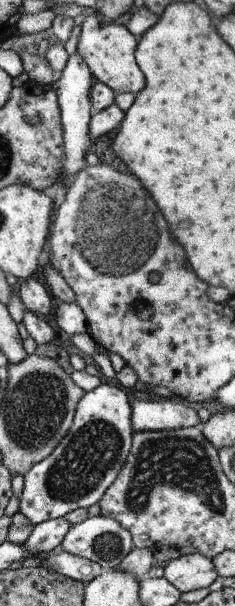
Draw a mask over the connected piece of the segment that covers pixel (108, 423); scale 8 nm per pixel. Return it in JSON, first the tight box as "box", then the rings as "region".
{"box":[18,381,132,525],"region":[[[101,381],[94,389],[84,392],[76,404],[67,434],[49,456],[35,463],[22,476],[18,512],[36,525],[96,504],[127,458],[132,433],[130,404],[121,388]]]}

